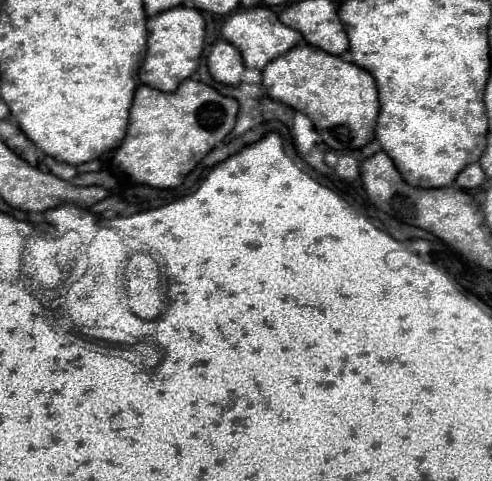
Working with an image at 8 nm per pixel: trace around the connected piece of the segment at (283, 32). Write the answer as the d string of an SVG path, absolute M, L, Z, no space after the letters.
M252 6L248 10L240 10L228 16L224 28L222 28L222 38L230 44L234 44L244 58L246 68L256 68L256 70L264 70L264 66L284 54L288 48L292 48L298 40L300 40L300 32L294 28L284 26L280 20L276 20L268 8L262 6Z

